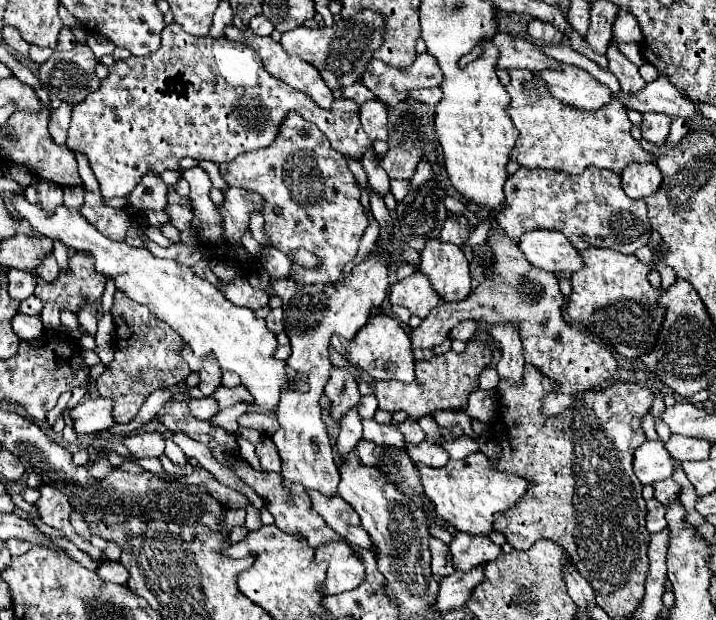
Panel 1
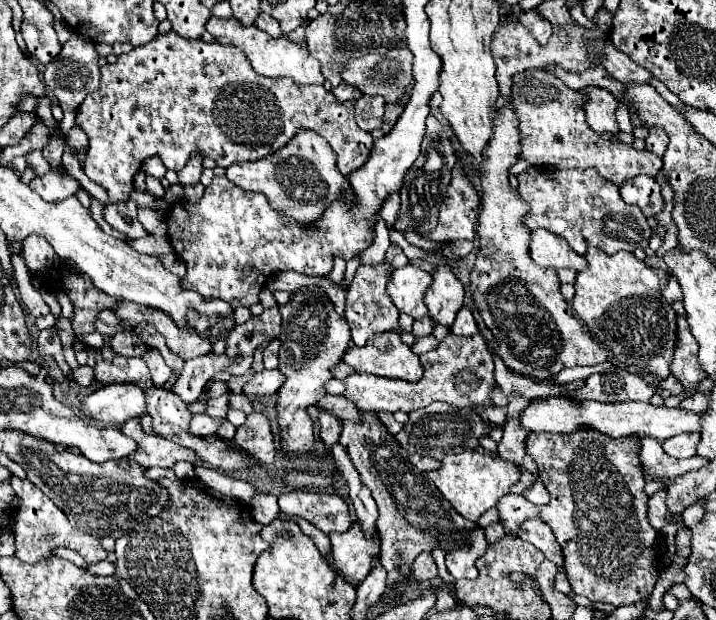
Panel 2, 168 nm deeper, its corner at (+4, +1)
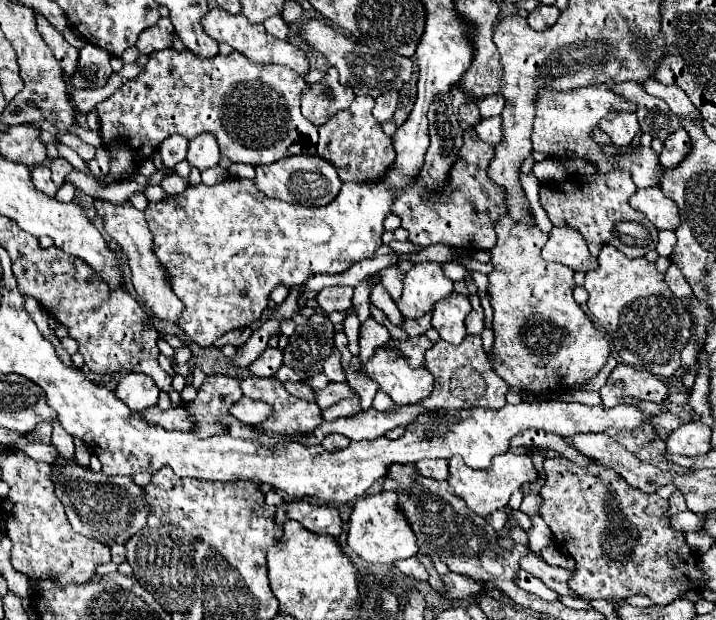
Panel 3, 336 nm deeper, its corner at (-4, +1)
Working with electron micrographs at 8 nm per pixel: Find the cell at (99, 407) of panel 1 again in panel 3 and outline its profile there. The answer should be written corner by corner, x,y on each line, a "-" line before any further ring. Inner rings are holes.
126,373
116,389
116,395
132,409
132,411
144,411
146,407
152,407
158,403
160,389
156,383
144,375
144,373

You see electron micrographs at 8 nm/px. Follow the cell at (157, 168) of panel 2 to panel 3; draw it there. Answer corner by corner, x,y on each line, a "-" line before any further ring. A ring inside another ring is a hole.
170,135
170,139
166,139
166,143
162,143
160,147
162,163
172,169
176,163
186,159
186,151
188,151
188,141
182,139
182,135

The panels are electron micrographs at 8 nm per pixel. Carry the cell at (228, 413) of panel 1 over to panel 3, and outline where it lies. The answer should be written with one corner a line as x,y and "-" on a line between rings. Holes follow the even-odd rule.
154,405
150,407
150,411
142,411
140,417
146,419
146,423
162,425
168,431
188,431
190,433
190,429
194,427
194,421
184,407
170,407
162,411
158,405

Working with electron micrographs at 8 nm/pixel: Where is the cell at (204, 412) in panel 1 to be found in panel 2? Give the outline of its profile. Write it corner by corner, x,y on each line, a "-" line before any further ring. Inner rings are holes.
222,395
218,399
208,399
206,401
206,413
210,417
226,417
226,413
228,413
228,399
226,399
226,395

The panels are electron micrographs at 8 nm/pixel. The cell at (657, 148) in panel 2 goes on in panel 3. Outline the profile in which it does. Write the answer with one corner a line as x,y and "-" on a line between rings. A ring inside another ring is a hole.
678,129
674,135
670,135
664,141
664,151
660,153
660,163
668,169
674,169
678,165
678,161
682,161
682,157
686,157
690,153
690,135
684,129

